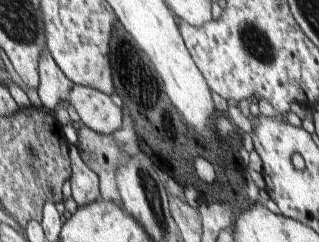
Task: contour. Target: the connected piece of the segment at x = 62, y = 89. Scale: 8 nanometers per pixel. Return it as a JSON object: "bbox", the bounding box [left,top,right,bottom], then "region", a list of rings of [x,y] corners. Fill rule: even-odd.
{"bbox":[38,49,74,109],"region":[[[45,49],[40,57],[40,85],[38,95],[42,105],[47,109],[55,109],[67,101],[74,83],[65,75],[64,70],[56,64],[50,51]]]}

